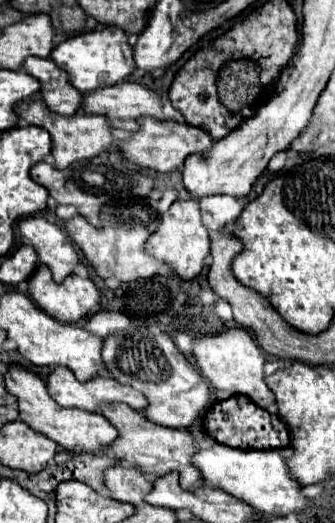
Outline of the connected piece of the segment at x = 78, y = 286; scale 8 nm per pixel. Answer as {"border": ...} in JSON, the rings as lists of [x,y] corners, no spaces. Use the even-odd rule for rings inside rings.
{"border":[[[40,265],[36,273],[30,277],[28,285],[30,285],[32,299],[38,303],[38,307],[42,307],[48,315],[54,315],[54,319],[62,323],[70,323],[70,325],[80,323],[100,309],[100,291],[94,285],[94,281],[88,277],[70,275],[64,279],[64,283],[56,283],[50,275],[50,269],[46,265]]]}

